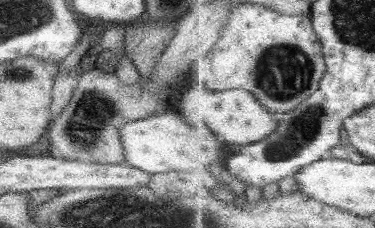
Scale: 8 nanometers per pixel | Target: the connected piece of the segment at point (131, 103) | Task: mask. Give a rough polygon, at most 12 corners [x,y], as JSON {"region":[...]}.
{"region":[[82,71],[50,148],[120,164],[119,128],[160,106],[148,80]]}

